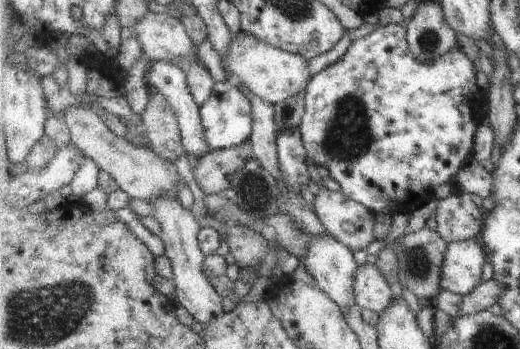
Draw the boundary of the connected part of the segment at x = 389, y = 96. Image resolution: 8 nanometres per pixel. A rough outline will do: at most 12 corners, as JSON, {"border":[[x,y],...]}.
{"border":[[377,26],[313,76],[308,156],[374,214],[417,210],[486,120],[461,47]]}

